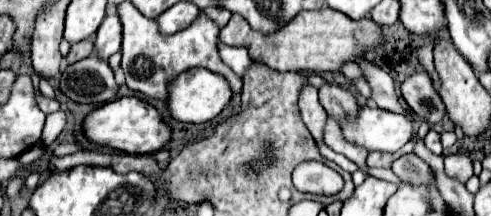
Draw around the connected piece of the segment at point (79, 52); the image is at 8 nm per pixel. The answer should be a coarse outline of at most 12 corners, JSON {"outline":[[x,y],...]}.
{"outline":[[92,40],[72,44],[66,62],[74,64],[94,52]]}

